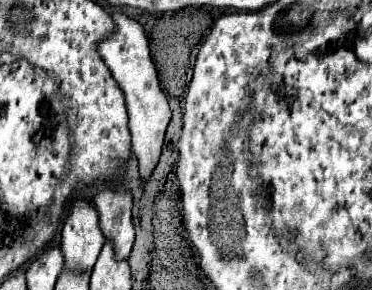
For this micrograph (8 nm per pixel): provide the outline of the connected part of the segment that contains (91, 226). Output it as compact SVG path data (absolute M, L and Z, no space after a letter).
M75 197L69 205L69 213L61 229L61 251L65 255L65 267L93 269L103 241L105 237L99 227L97 209L85 197Z

